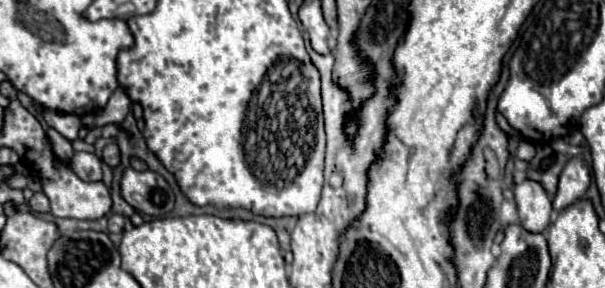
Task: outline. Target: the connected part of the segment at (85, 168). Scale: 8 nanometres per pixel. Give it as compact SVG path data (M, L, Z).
M75 152L71 158L71 168L85 182L95 182L95 180L101 180L101 176L103 176L101 160L89 152Z

